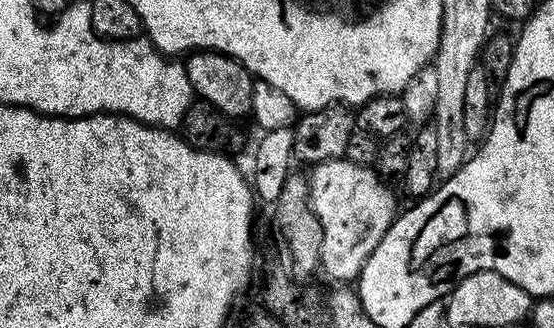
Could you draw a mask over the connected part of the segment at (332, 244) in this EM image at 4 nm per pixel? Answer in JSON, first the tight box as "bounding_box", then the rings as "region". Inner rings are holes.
{"bounding_box":[309,157,399,281],"region":[[[345,157],[327,163],[315,163],[309,172],[310,204],[324,229],[321,270],[336,281],[354,281],[372,257],[376,245],[388,233],[399,214],[398,199],[387,180],[373,166],[362,167]]]}

